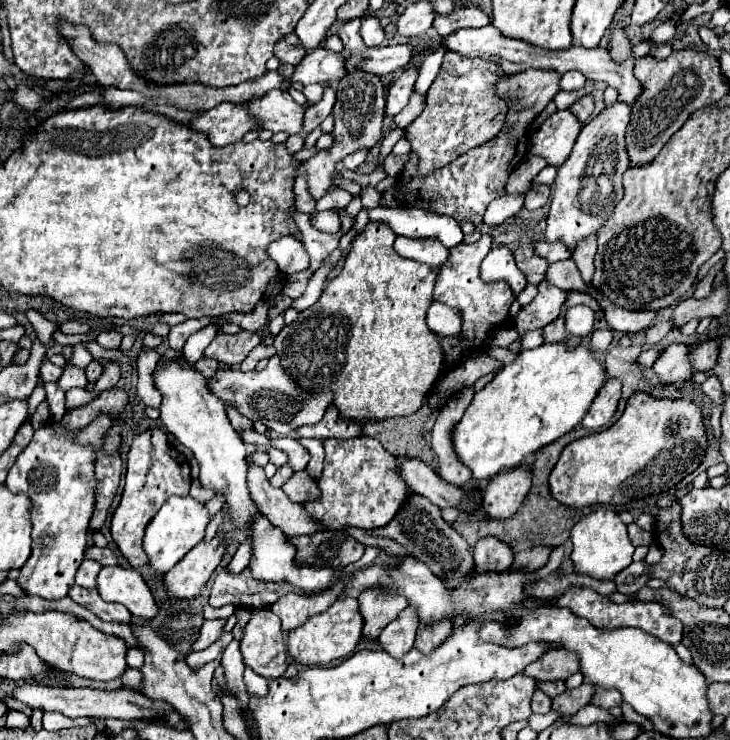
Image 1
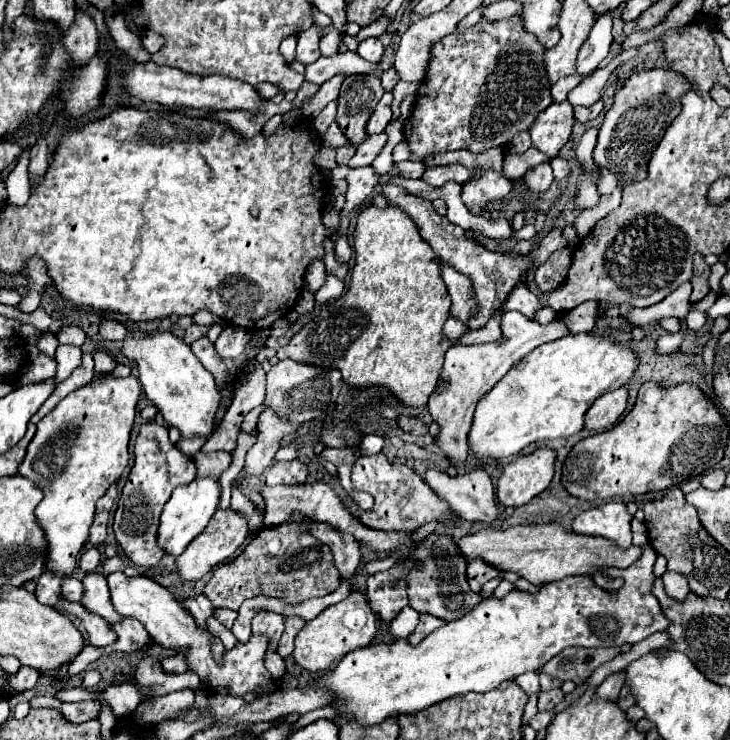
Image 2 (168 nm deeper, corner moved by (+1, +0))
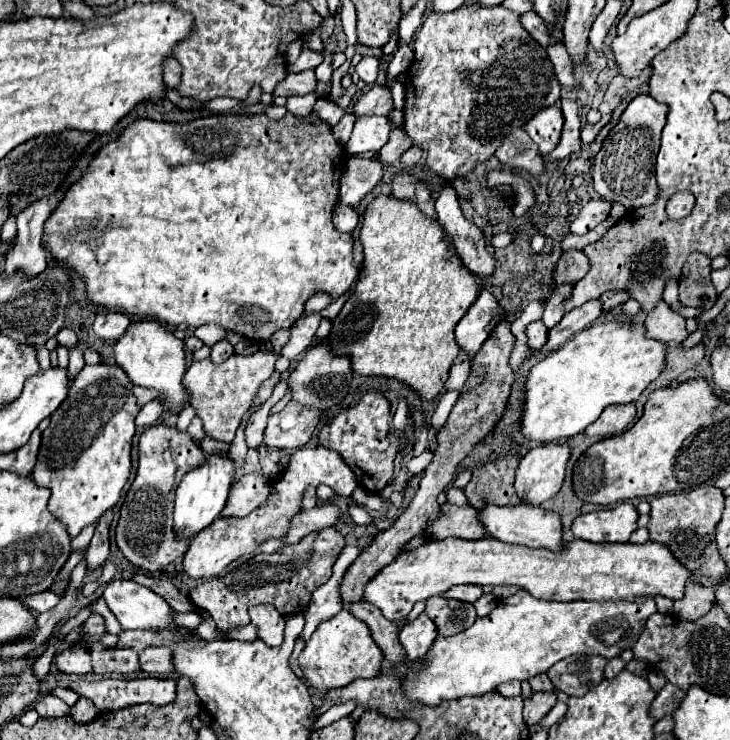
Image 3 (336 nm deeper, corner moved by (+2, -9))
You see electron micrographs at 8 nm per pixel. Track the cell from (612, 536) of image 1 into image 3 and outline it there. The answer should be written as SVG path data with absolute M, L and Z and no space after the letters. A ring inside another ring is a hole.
M623 502L612 509L586 513L574 519L572 533L576 539L600 539L606 543L626 543L638 529L638 511L632 503Z

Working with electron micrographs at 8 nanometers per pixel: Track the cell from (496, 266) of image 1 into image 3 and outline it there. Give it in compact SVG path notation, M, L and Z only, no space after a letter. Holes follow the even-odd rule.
M536 321L532 325L526 327L526 335L528 335L528 345L534 349L534 351L540 351L548 339L548 327L542 323L542 321Z

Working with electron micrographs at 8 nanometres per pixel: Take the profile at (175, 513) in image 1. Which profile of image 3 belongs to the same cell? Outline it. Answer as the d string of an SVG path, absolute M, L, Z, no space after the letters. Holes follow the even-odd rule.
M214 453L208 455L202 465L184 475L184 479L176 489L176 509L174 509L174 529L178 537L192 537L200 533L220 515L234 481L234 473L236 473L234 461L228 457L228 453Z

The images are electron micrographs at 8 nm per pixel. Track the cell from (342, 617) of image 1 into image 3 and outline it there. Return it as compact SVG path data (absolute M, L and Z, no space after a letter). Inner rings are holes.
M342 609L338 615L324 621L314 631L314 635L306 641L306 647L300 653L298 661L304 671L304 679L310 687L330 691L330 689L346 687L358 677L364 677L364 679L376 677L380 673L384 655L376 645L376 641L372 639L368 625L356 619L350 611Z

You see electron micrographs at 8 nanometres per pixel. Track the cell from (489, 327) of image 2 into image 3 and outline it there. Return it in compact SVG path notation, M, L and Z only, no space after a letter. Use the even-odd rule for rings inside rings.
M378 195L368 207L366 207L366 213L364 213L364 225L362 225L362 231L360 231L360 241L364 245L364 269L362 269L362 275L354 287L354 293L350 295L350 299L344 303L340 315L336 317L336 321L332 323L332 333L330 337L326 339L326 343L336 351L336 353L348 353L352 357L352 369L360 375L384 375L384 377L394 377L398 381L404 381L408 383L414 391L418 391L418 395L422 399L436 399L438 393L444 389L444 383L446 383L446 377L448 377L448 369L452 367L454 359L458 357L460 349L456 349L456 341L454 341L454 327L456 323L464 317L464 313L470 309L470 305L478 299L480 295L480 283L476 281L476 277L462 265L462 259L452 253L448 249L448 243L446 243L446 231L444 227L434 219L426 217L416 205L414 201L404 201L404 199L396 199L396 197L386 197L386 195Z

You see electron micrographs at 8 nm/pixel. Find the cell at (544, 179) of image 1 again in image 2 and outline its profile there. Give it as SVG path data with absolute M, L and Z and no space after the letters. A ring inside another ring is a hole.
M559 156L551 160L551 168L553 168L553 176L555 176L555 180L565 178L565 176L569 174L569 166L567 166L567 162L565 162L563 158L559 158Z

